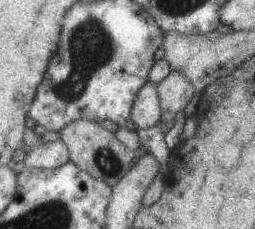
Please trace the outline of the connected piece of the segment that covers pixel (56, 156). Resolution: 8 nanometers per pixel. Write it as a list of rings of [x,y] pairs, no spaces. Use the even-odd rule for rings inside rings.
[[[59,139],[41,142],[26,150],[24,165],[30,168],[53,169],[69,161],[67,146]]]

